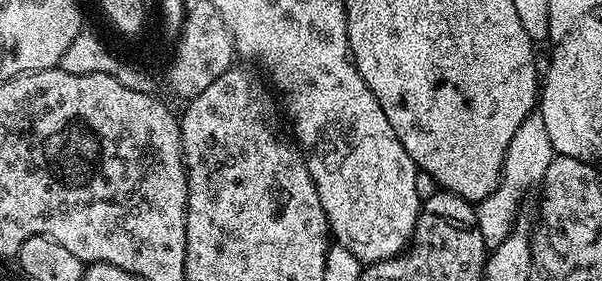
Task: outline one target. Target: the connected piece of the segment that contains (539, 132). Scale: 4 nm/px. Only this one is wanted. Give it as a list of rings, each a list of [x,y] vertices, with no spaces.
[[[532,112],[521,122],[520,128],[512,136],[508,152],[505,153],[501,180],[498,182],[497,188],[475,207],[475,226],[480,232],[480,236],[483,237],[488,250],[498,247],[508,235],[513,233],[516,224],[514,218],[520,198],[532,184],[541,183],[543,174],[547,171],[548,164],[551,163],[553,157],[551,140],[548,138],[544,120],[539,113]]]

